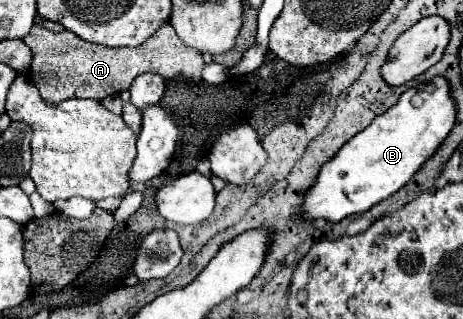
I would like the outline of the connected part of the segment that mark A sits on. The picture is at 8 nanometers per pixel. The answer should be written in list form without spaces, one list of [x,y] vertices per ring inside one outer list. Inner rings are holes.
[[[33,24],[31,32],[23,38],[23,42],[33,52],[33,64],[29,70],[29,78],[41,92],[41,98],[49,104],[59,104],[67,98],[93,98],[105,100],[107,96],[117,96],[129,90],[131,82],[143,72],[155,72],[163,78],[185,78],[191,82],[201,82],[203,72],[203,56],[185,46],[177,36],[171,24],[161,26],[149,40],[135,48],[109,48],[101,44],[91,44],[73,32],[49,32],[39,24]]]

